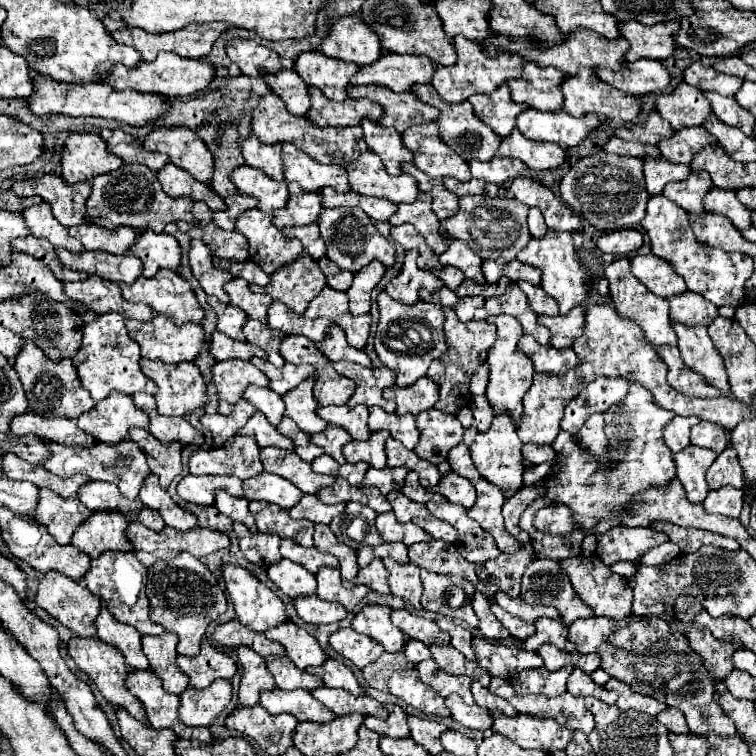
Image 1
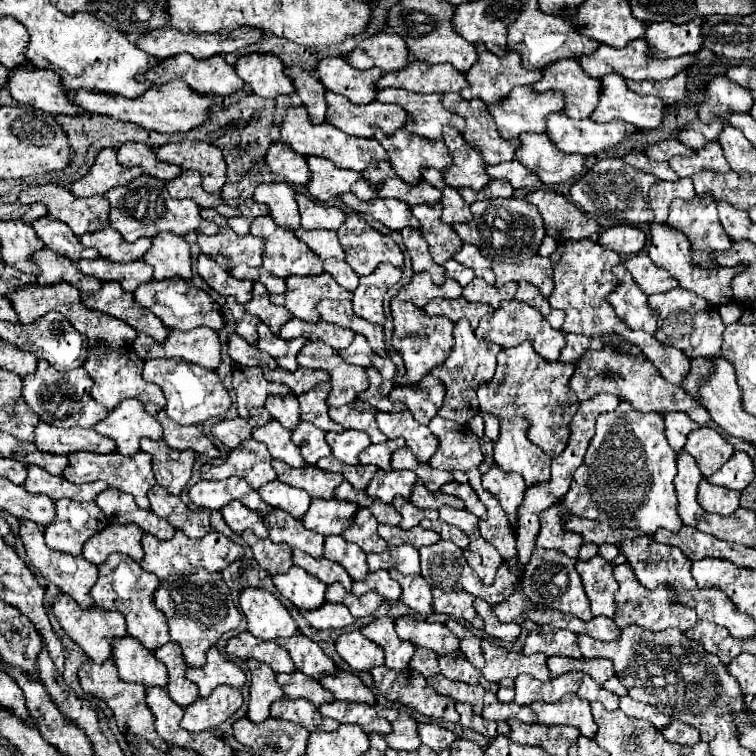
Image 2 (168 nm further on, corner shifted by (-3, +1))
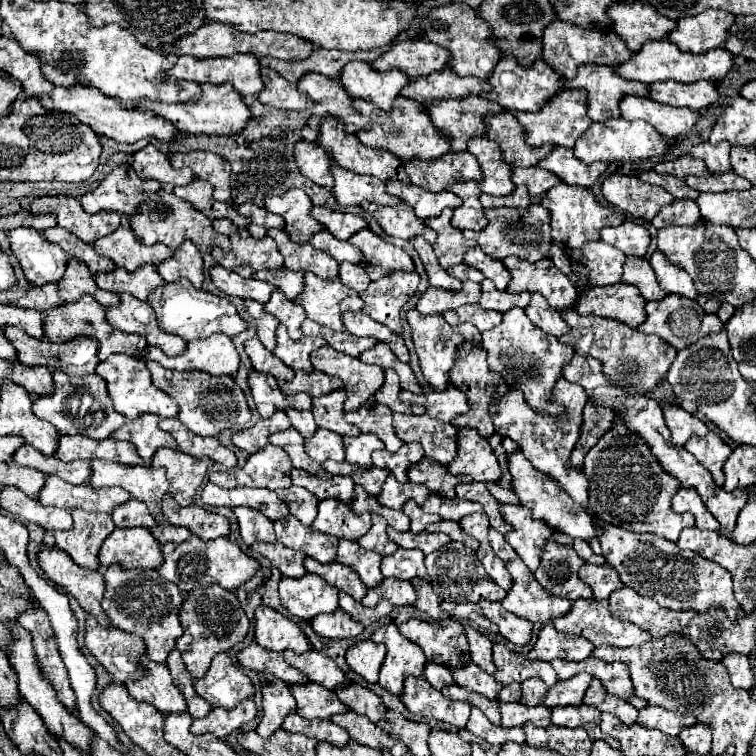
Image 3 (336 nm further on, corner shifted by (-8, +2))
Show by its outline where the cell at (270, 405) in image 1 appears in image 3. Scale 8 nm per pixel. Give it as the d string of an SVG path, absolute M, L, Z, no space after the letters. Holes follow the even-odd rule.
M288 408L286 414L288 414L292 426L294 426L304 438L312 438L312 434L318 430L318 426L316 426L310 410L302 412L302 410L292 410L292 408Z

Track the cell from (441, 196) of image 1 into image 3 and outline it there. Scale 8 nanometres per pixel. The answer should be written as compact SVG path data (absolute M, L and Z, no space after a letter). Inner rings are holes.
M466 198L464 204L460 208L454 210L454 218L452 218L452 226L456 226L458 230L482 230L488 224L488 220L484 218L484 208L480 206L478 198Z

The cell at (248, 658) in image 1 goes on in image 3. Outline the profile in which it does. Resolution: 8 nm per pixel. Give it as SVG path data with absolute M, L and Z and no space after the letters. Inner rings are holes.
M272 674L262 678L262 698L264 716L256 732L262 738L270 738L282 726L284 718L296 710L296 700L292 698L288 684L280 682L280 678L274 678Z

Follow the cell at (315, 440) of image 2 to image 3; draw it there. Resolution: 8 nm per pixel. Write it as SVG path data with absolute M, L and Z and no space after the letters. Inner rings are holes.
M318 430L310 440L306 440L306 452L312 460L324 462L324 460L344 460L344 444L342 436L330 430Z

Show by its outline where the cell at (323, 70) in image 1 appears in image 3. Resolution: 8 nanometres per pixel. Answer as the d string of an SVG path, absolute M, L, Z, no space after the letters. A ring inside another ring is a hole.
M348 62L340 80L352 98L368 100L382 110L392 110L400 90L410 84L410 78L404 72L376 72L366 62Z

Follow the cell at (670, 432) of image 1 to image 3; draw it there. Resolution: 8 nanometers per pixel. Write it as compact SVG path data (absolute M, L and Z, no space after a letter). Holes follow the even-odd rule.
M662 404L662 412L664 412L664 422L672 434L672 442L678 446L684 446L684 442L690 436L704 438L708 434L706 424L702 420L698 420L696 416L688 414L686 410L682 410L680 406Z

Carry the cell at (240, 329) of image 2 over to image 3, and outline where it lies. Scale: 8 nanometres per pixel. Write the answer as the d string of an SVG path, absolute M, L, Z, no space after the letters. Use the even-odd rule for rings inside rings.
M260 310L260 318L256 318L256 324L258 324L258 338L260 338L260 342L270 352L274 352L274 348L276 348L276 328L278 328L280 322L272 314Z

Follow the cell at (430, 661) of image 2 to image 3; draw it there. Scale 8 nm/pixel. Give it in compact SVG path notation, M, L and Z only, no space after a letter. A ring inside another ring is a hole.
M426 664L426 670L424 670L424 676L426 680L436 688L436 690L442 690L444 686L450 686L450 684L456 684L454 678L452 678L452 672L446 668L446 666L436 666L436 664Z

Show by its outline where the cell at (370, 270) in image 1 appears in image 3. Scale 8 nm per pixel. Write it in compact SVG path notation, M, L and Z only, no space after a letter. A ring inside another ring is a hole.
M392 272L378 282L370 282L370 286L360 292L364 314L388 326L392 332L402 334L400 312L408 304L410 296L416 294L418 284L420 276L416 272Z

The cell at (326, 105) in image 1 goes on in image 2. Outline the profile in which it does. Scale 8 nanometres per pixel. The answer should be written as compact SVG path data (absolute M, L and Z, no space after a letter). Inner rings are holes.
M331 91L325 93L325 99L327 99L327 121L337 129L345 131L347 135L373 137L371 125L377 125L379 129L383 129L383 133L391 135L395 129L401 129L409 121L409 115L399 105L379 101L355 105L343 95L335 95Z

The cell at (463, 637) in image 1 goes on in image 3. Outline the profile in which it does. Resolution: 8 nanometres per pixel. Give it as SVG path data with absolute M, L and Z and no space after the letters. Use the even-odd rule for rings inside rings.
M465 626L464 629L466 638L468 638L468 646L470 646L472 662L478 664L488 674L494 674L496 672L496 666L492 662L492 640L470 626Z

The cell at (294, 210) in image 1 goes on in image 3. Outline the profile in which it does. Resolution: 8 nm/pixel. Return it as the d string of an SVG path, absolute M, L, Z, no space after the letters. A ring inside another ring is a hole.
M312 208L312 216L320 224L324 224L328 228L328 232L334 234L338 240L348 240L352 234L356 234L368 226L368 222L358 214L336 212L336 210L328 210L328 208Z

